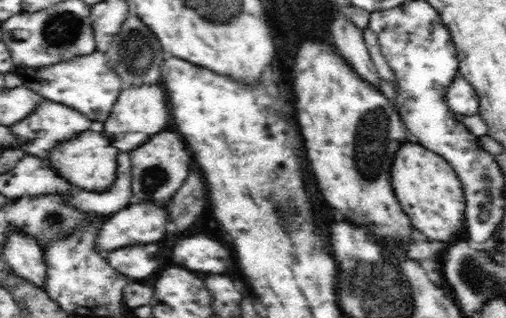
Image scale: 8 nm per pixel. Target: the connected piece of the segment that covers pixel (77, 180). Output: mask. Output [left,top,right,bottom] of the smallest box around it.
[49,131,117,191]

